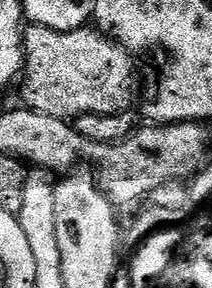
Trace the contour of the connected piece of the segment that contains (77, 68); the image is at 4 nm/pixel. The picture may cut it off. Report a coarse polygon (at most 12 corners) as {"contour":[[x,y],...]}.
{"contour":[[26,24],[21,97],[72,122],[134,108],[138,58]]}

